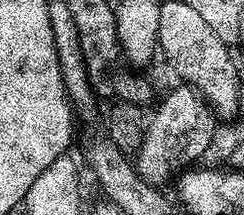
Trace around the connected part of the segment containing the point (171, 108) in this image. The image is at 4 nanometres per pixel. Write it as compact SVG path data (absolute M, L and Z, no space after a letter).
M177 85L162 99L162 104L149 116L146 124L146 136L142 142L140 158L146 166L145 174L166 175L173 167L181 168L182 162L192 165L196 159L210 147L214 139L216 116L195 88L189 85Z

